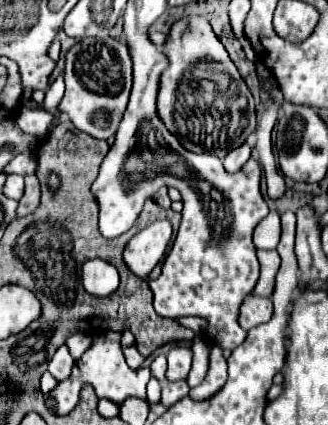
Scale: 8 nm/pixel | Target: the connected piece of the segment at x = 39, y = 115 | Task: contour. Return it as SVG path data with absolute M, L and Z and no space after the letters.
M22 107L16 121L22 131L39 138L50 129L50 121L54 121L54 113L48 113L44 109L34 111L34 109Z

